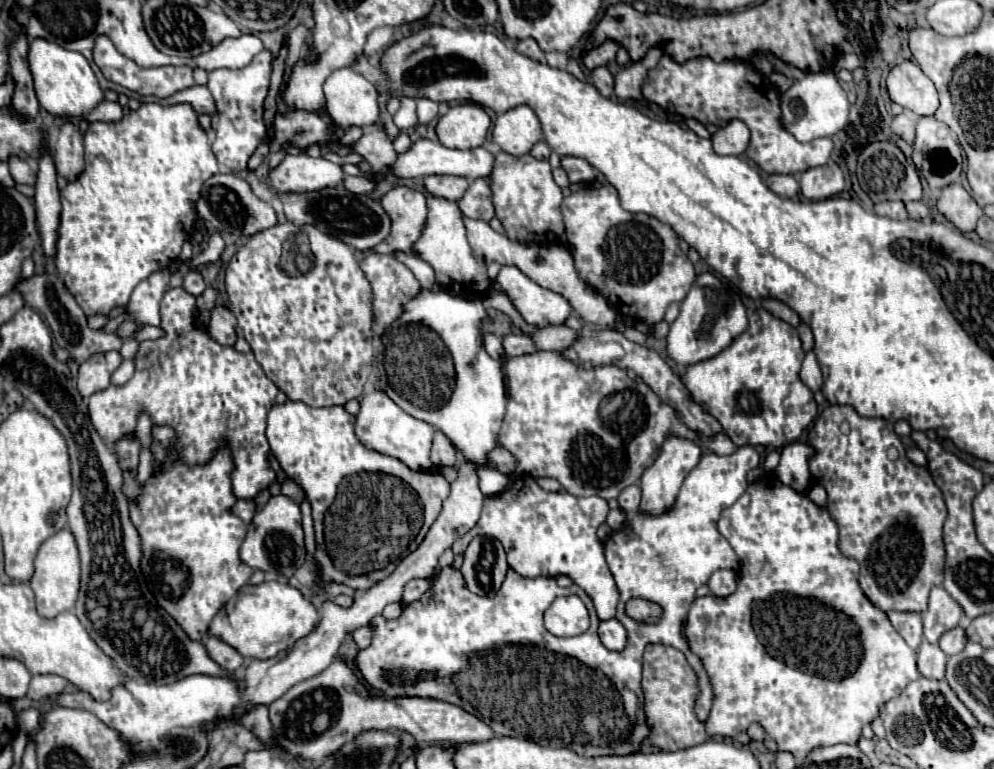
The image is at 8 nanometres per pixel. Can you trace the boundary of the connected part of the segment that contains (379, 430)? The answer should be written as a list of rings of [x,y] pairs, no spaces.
[[[374,390],[366,396],[360,398],[360,412],[356,414],[356,424],[354,424],[358,440],[368,448],[376,450],[380,454],[388,454],[392,458],[400,458],[408,468],[412,470],[424,470],[432,472],[434,464],[430,462],[430,446],[432,446],[432,434],[434,426],[412,418],[406,414],[392,398],[388,398],[382,390]]]

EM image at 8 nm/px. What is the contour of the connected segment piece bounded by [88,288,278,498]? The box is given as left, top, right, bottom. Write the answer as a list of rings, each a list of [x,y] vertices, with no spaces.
[[[172,288],[164,292],[162,304],[160,304],[160,316],[162,316],[162,328],[166,330],[164,338],[158,340],[146,340],[140,342],[140,350],[134,358],[136,370],[134,376],[124,386],[108,386],[102,392],[96,392],[90,396],[88,408],[90,408],[90,420],[96,428],[96,432],[108,442],[116,442],[124,434],[132,434],[136,428],[136,416],[138,410],[144,408],[154,424],[170,424],[176,430],[176,444],[182,448],[182,462],[194,466],[204,464],[218,442],[224,438],[228,440],[236,468],[232,470],[232,488],[238,498],[254,498],[260,490],[268,488],[276,480],[276,472],[268,466],[268,442],[264,436],[266,430],[266,414],[274,406],[274,398],[278,394],[278,388],[272,380],[266,378],[262,366],[254,360],[254,354],[238,354],[234,348],[220,346],[210,338],[210,334],[198,326],[196,322],[196,308],[194,308],[194,296],[186,294],[182,288]]]

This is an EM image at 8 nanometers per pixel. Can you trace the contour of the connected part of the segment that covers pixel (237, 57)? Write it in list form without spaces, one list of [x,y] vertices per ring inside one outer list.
[[[242,34],[238,38],[226,38],[212,50],[192,58],[190,66],[200,66],[206,72],[216,70],[216,68],[228,68],[228,70],[238,70],[248,66],[252,58],[264,48],[262,40],[256,34]]]

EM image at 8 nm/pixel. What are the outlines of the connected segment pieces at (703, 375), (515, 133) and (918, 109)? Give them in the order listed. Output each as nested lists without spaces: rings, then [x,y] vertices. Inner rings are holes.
[[[758,308],[750,316],[746,332],[742,332],[720,354],[686,366],[686,372],[680,376],[680,380],[684,382],[684,386],[688,386],[692,400],[700,402],[700,406],[704,406],[704,410],[708,410],[708,414],[712,414],[722,424],[728,438],[732,438],[736,446],[762,444],[766,448],[782,448],[798,440],[818,414],[818,404],[814,400],[814,394],[800,380],[802,360],[804,360],[804,350],[800,346],[796,328],[792,328],[780,318],[774,318],[766,308]]]
[[[518,106],[500,114],[492,136],[494,142],[512,156],[528,154],[536,142],[544,140],[540,120],[528,106]]]
[[[912,60],[896,64],[887,80],[890,100],[920,116],[932,116],[938,108],[938,94],[932,80]]]

